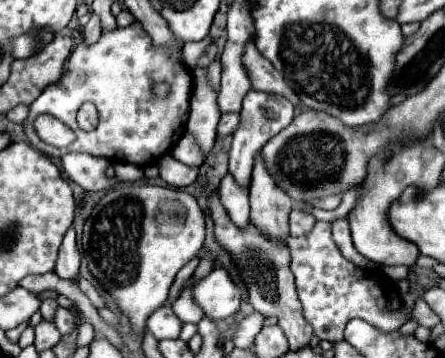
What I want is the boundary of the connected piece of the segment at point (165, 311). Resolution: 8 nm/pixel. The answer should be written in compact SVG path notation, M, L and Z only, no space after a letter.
M162 305L158 307L146 321L146 329L158 339L178 339L180 335L180 329L182 329L182 323L180 319L174 315L174 311L170 309L170 305Z

